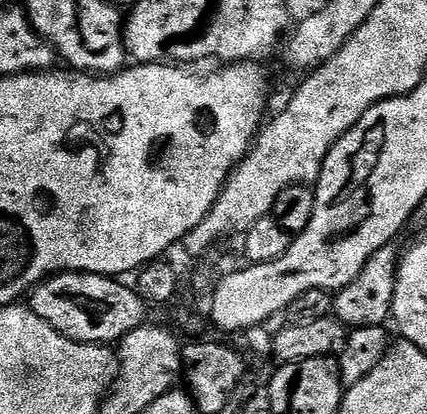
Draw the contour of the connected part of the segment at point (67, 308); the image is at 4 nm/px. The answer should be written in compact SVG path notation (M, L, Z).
M56 273L31 290L29 308L62 337L83 345L110 346L144 324L143 316L149 312L138 292L134 288L126 289L121 282L100 273Z

